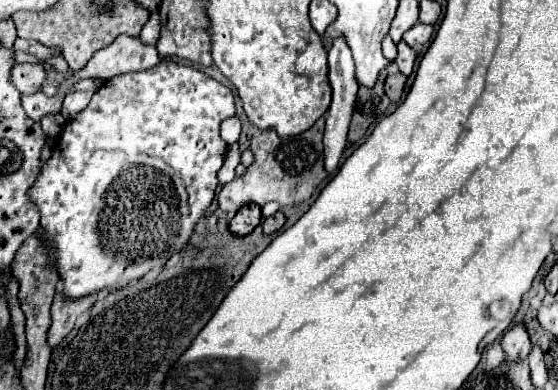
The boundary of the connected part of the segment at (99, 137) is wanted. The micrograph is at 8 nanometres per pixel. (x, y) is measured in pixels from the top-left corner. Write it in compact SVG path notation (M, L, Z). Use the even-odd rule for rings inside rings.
M161 61L159 65L145 69L145 71L137 71L137 73L123 73L117 75L109 81L105 81L97 93L93 95L89 107L85 111L81 111L77 117L73 117L57 145L55 151L51 155L51 159L45 163L39 179L35 181L35 185L31 187L29 195L33 199L33 203L39 207L41 211L41 225L37 235L55 251L55 267L59 271L59 277L63 281L63 295L69 299L77 299L89 293L97 293L101 289L109 289L109 287L125 287L127 283L141 279L147 271L151 271L157 265L163 265L173 253L179 253L185 243L189 241L195 223L203 217L205 209L211 205L215 189L217 189L217 171L223 167L225 157L227 157L227 143L221 139L219 135L219 125L221 121L225 121L227 117L235 115L235 101L233 101L233 93L229 87L221 85L219 81L207 77L205 73L201 73L199 69L187 67L187 65L179 65L173 61ZM101 251L133 251L133 253L121 253L119 255L119 263L109 263L109 265L101 265Z

